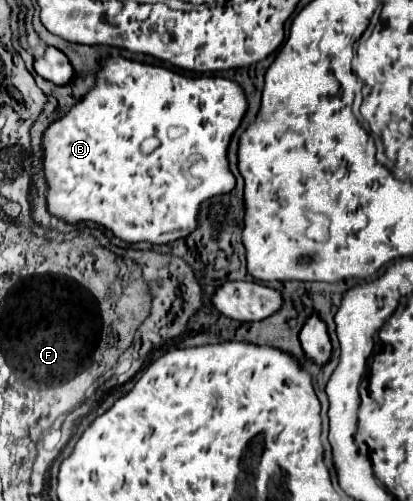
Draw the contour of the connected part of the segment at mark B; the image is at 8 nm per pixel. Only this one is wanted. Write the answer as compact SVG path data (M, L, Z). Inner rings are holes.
M107 56L103 64L99 64L99 70L95 74L95 84L93 88L77 102L73 104L65 114L55 118L45 132L41 134L41 150L43 150L43 170L45 170L45 182L47 182L47 192L45 192L45 202L47 202L47 212L67 224L79 224L79 222L95 222L107 230L113 232L115 238L123 240L125 244L139 244L139 242L149 242L149 244L167 244L179 238L187 238L195 228L197 228L197 216L199 208L203 202L229 194L235 188L235 176L229 170L229 160L227 160L227 148L231 142L233 132L239 128L241 118L245 116L249 102L245 98L245 92L241 84L237 84L231 78L225 76L189 76L181 74L177 70L165 68L165 66L155 66L155 64L145 64L137 60L125 60L121 56ZM149 136L159 138L159 148L155 148L151 154L141 152L141 142Z

